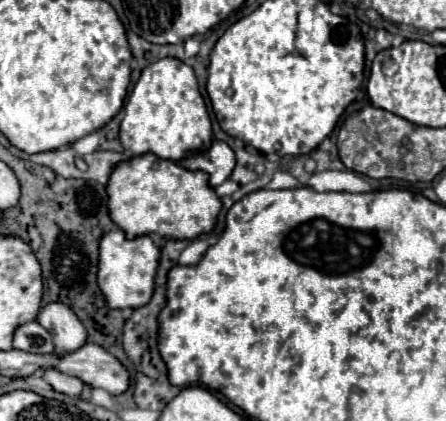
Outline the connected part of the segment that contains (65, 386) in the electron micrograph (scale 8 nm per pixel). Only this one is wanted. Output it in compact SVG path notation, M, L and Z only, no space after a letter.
M48 369L48 371L44 373L44 379L46 379L56 391L60 391L60 393L64 393L64 395L70 395L70 397L78 397L78 395L82 393L84 385L86 385L82 379L70 377L70 375L60 373L60 371L56 371L56 369Z

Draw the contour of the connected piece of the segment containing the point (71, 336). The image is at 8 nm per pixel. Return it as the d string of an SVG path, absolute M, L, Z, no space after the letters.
M48 303L38 313L38 323L54 337L54 355L68 355L88 343L88 333L74 311L62 303Z

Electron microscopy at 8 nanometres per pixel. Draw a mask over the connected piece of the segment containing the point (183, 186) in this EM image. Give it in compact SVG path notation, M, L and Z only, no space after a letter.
M152 153L118 163L106 191L110 217L128 239L158 233L160 227L166 237L196 239L200 233L210 233L216 227L222 209L222 201L214 187L210 187L204 171L190 171L176 161L166 161Z

